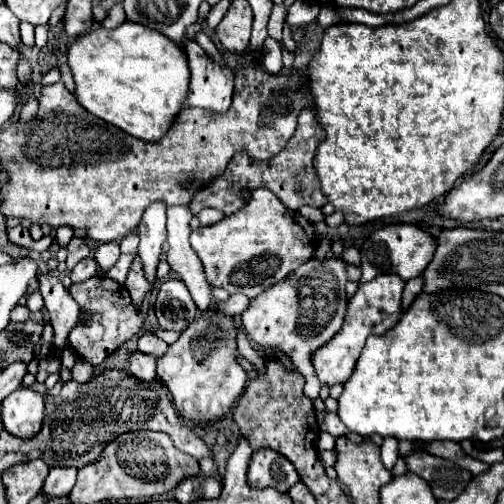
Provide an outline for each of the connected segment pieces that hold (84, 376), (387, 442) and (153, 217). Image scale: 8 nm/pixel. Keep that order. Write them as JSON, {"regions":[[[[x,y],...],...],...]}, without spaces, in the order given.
{"regions":[[[[78,359],[72,367],[72,379],[78,383],[88,383],[94,377],[94,367],[88,365],[84,359]]],[[[394,437],[384,439],[384,443],[380,446],[380,456],[384,467],[392,474],[398,459],[398,441]]],[[[156,201],[144,211],[144,217],[138,225],[138,235],[140,235],[138,255],[144,263],[146,279],[152,283],[156,265],[160,261],[162,243],[166,241],[166,205],[164,205],[164,201]]]]}

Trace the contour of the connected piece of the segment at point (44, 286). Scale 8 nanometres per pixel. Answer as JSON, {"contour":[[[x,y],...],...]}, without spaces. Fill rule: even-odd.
{"contour":[[[40,275],[40,293],[44,297],[44,305],[50,313],[50,325],[54,329],[52,353],[60,353],[68,345],[68,333],[78,323],[80,307],[72,299],[72,295],[64,289],[62,281],[50,275]]]}

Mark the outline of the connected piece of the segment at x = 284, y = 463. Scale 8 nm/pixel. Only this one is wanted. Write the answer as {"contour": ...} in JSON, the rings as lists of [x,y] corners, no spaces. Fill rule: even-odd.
{"contour":[[[272,449],[256,451],[248,465],[250,487],[260,487],[260,489],[276,487],[278,491],[286,493],[298,479],[300,477],[296,469],[290,465],[290,461]]]}

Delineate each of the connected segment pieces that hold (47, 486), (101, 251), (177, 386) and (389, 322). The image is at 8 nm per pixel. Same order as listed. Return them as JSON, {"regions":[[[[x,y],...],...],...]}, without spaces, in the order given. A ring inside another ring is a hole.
{"regions":[[[[52,467],[50,475],[46,477],[42,493],[50,497],[60,497],[68,495],[76,483],[76,469],[74,467]]],[[[104,243],[104,245],[98,245],[96,253],[94,253],[94,259],[98,263],[98,267],[106,273],[114,267],[114,263],[118,261],[120,257],[120,247],[116,243]]],[[[216,305],[214,309],[198,311],[198,317],[188,325],[186,331],[182,331],[180,339],[168,347],[166,355],[158,357],[158,363],[156,363],[158,379],[168,387],[180,417],[184,417],[190,423],[206,425],[206,423],[218,423],[230,413],[230,409],[234,407],[234,403],[238,401],[238,397],[246,387],[246,371],[236,363],[236,353],[238,353],[236,331],[232,325],[232,317],[220,317],[216,313]]],[[[380,275],[372,281],[360,283],[358,291],[348,299],[348,309],[346,309],[342,329],[324,347],[320,347],[320,349],[316,349],[316,353],[312,353],[312,365],[314,365],[316,375],[322,385],[326,385],[326,387],[332,387],[336,383],[344,385],[350,379],[350,375],[354,373],[354,367],[364,349],[366,337],[384,335],[384,333],[388,333],[388,329],[396,327],[396,323],[400,321],[400,317],[404,313],[402,291],[404,291],[404,281],[396,275]]]]}

